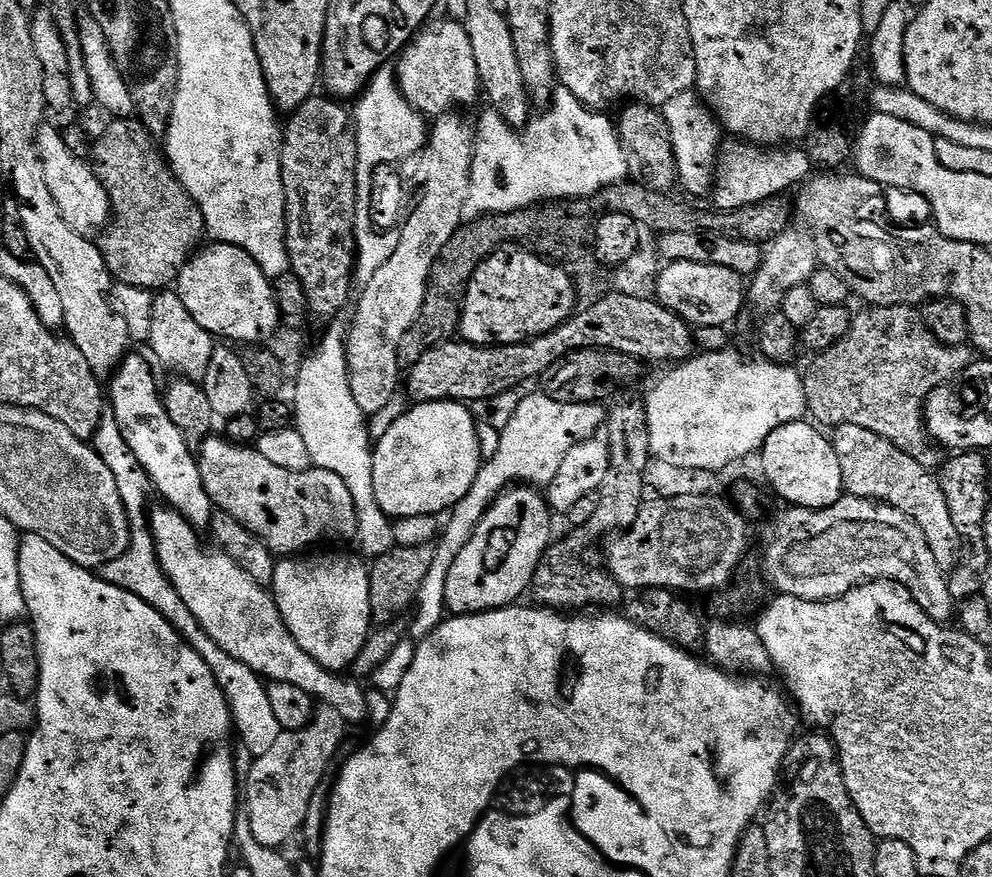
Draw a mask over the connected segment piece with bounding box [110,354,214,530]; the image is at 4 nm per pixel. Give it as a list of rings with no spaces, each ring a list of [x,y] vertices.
[[[138,354],[125,355],[116,365],[110,381],[110,410],[126,438],[126,446],[138,458],[142,470],[146,470],[153,489],[160,491],[160,496],[167,507],[180,512],[197,530],[204,530],[212,523],[214,505],[206,486],[202,482],[199,459],[193,449],[188,448],[186,438],[171,422],[164,405],[162,388],[156,384],[158,378],[150,370],[146,358]]]

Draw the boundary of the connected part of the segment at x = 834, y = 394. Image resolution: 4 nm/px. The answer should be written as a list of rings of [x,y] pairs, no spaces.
[[[907,304],[889,308],[868,306],[863,310],[865,312],[857,311],[853,315],[851,330],[837,344],[819,353],[813,359],[816,361],[809,366],[808,373],[803,373],[807,411],[811,419],[825,429],[835,430],[844,424],[862,426],[862,430],[871,430],[886,438],[886,442],[894,442],[894,446],[898,446],[902,454],[910,454],[914,462],[930,470],[939,469],[942,464],[942,449],[924,425],[924,403],[935,388],[955,381],[960,373],[974,363],[973,349],[968,346],[946,346],[938,342],[938,338],[930,334],[919,311]]]

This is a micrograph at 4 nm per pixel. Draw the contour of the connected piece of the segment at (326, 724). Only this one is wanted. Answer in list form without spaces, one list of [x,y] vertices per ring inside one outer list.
[[[327,706],[317,707],[312,720],[297,732],[281,731],[278,742],[266,754],[255,757],[249,770],[247,819],[252,822],[254,838],[262,846],[283,849],[298,833],[306,822],[306,810],[310,810],[310,798],[314,790],[325,783],[324,775],[332,764],[332,759],[340,752],[346,725],[338,710]]]

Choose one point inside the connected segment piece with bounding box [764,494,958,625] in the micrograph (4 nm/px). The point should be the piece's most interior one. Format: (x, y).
(815, 554)

